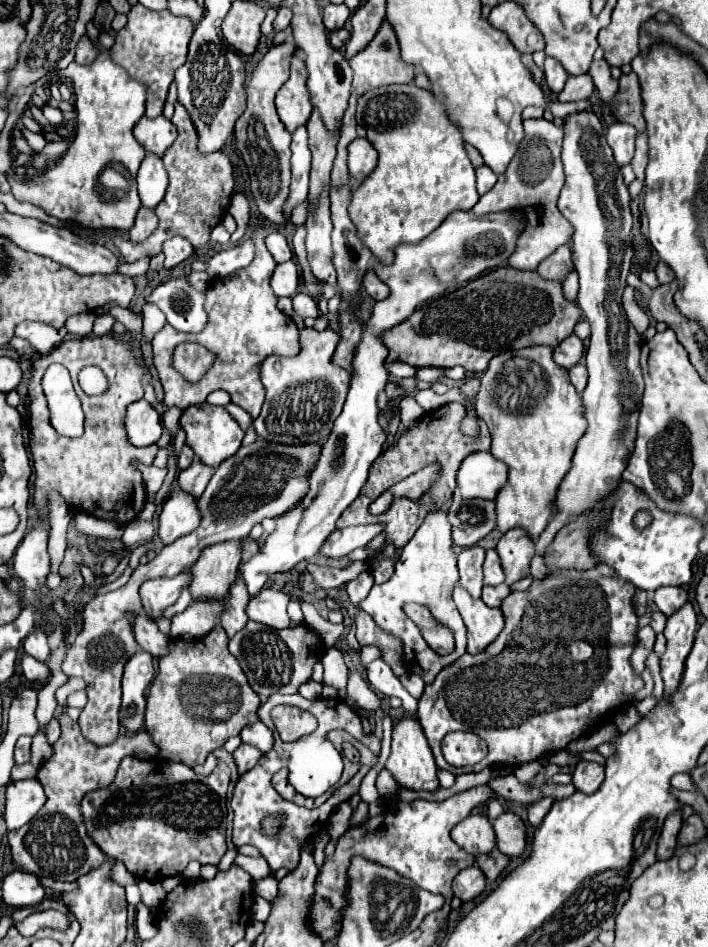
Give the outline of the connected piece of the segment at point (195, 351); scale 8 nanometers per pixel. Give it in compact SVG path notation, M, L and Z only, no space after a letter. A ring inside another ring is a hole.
M182 343L174 351L174 367L188 379L198 381L212 365L214 355L196 343Z

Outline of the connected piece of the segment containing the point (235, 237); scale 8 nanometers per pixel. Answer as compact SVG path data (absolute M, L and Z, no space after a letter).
M234 195L228 207L228 213L234 217L236 221L236 231L232 233L232 243L238 243L246 235L248 227L250 227L250 203L244 195Z

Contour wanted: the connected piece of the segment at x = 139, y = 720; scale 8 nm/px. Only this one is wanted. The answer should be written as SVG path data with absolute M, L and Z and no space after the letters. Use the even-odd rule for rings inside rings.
M138 651L126 663L122 677L122 707L120 707L120 725L124 733L136 733L144 727L144 709L146 709L146 689L154 679L152 657L146 651Z

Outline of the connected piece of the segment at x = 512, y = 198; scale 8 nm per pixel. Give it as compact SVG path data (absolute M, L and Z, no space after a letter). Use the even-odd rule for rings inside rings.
M526 119L524 121L524 139L518 147L516 157L508 165L508 169L498 175L496 185L480 197L480 201L474 205L476 215L488 215L494 211L506 211L506 209L518 209L527 215L527 226L517 240L514 253L508 259L508 265L516 269L534 271L538 267L538 261L552 255L560 245L568 243L572 235L572 225L564 215L560 215L556 203L560 189L564 185L564 171L562 171L562 127L554 125L546 119ZM542 147L548 153L542 153Z

